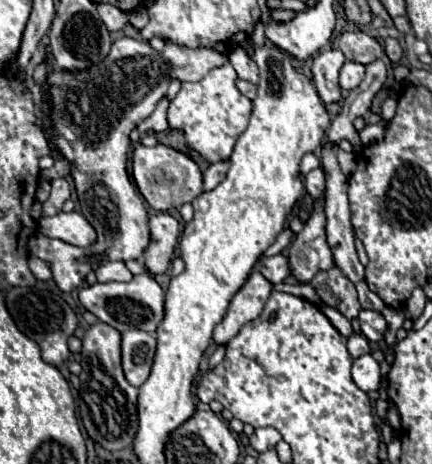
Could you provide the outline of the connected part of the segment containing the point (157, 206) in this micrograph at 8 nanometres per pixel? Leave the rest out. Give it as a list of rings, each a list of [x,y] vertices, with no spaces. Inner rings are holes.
[[[135,144],[135,148],[133,148],[133,180],[139,188],[139,192],[143,194],[143,198],[149,202],[149,206],[159,212],[179,208],[181,204],[191,202],[203,190],[199,166],[189,156],[185,156],[173,148],[167,148],[163,144],[157,144],[153,148]]]

